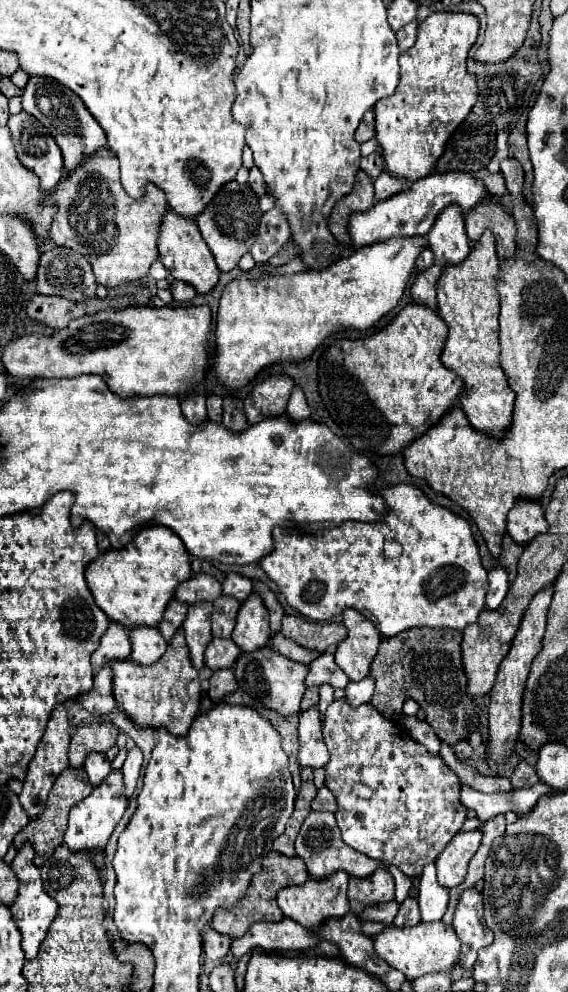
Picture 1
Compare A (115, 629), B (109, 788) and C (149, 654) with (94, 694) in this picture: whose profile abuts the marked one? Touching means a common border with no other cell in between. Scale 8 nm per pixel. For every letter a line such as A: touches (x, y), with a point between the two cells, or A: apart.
A: touches (101, 667)
B: apart
C: apart

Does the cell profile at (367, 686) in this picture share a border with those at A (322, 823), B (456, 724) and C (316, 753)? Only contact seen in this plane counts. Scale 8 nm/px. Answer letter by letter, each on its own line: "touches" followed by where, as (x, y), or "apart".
A: apart
B: touches (374, 687)
C: apart

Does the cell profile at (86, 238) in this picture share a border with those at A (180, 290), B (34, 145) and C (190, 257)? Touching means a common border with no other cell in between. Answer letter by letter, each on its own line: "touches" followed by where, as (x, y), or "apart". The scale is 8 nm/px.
A: apart
B: touches (58, 182)
C: touches (157, 233)

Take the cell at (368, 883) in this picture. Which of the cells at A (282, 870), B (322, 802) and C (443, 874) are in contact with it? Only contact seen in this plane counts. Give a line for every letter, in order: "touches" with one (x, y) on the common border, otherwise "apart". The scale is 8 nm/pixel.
A: apart
B: apart
C: apart

